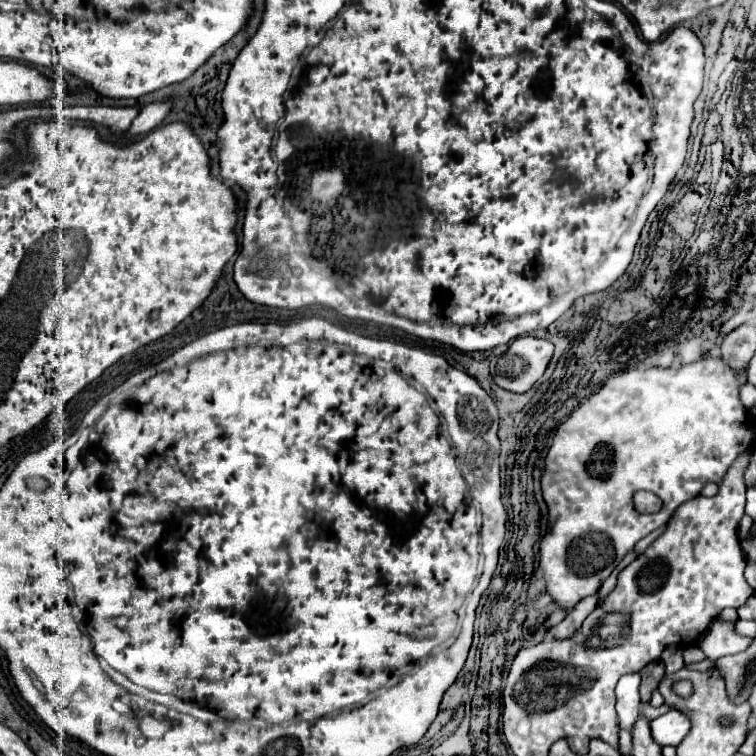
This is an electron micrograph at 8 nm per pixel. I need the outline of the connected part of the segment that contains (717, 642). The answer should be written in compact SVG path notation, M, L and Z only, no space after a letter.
M716 618L698 640L698 646L704 650L704 654L710 660L744 652L750 644L752 644L752 638L736 632L736 622L728 622L722 618Z

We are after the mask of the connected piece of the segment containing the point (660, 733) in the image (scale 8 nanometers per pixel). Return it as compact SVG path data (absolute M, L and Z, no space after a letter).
M670 710L650 722L652 738L660 746L676 746L690 730L690 720L678 710Z

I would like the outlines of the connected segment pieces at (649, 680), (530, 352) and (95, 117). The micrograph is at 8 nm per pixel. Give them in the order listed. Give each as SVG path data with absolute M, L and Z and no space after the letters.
M654 660L650 662L648 666L644 666L640 670L640 676L642 676L642 684L640 684L640 700L642 700L642 706L650 702L652 698L652 692L656 690L658 682L662 680L664 676L664 662L662 660Z
M520 336L502 356L490 360L490 376L508 392L526 392L544 374L554 346L544 338Z
M80 106L80 120L86 122L96 122L96 124L106 124L112 130L128 130L132 120L138 116L140 108L130 108L130 106Z

